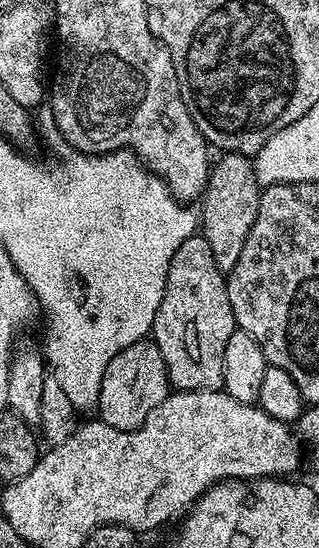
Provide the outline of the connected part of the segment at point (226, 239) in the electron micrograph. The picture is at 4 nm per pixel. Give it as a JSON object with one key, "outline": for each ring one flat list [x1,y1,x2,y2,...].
{"outline":[[224,153,217,156,208,175,208,185,204,189,202,206,202,236,214,255,214,263,225,275,232,272,234,263,238,263,238,255,242,255,242,247,246,247,246,235,250,235,250,227,254,227,254,219,258,219,258,203,262,186,256,180,255,164,243,153]]}

